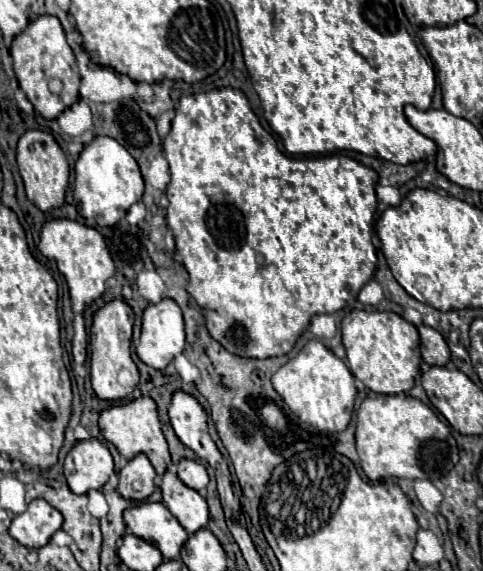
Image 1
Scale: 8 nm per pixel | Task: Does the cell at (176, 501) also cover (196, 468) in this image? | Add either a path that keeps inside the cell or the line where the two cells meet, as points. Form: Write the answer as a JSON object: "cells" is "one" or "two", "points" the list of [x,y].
{"cells":"two","points":[[173,468],[178,478],[186,486],[204,494]]}

